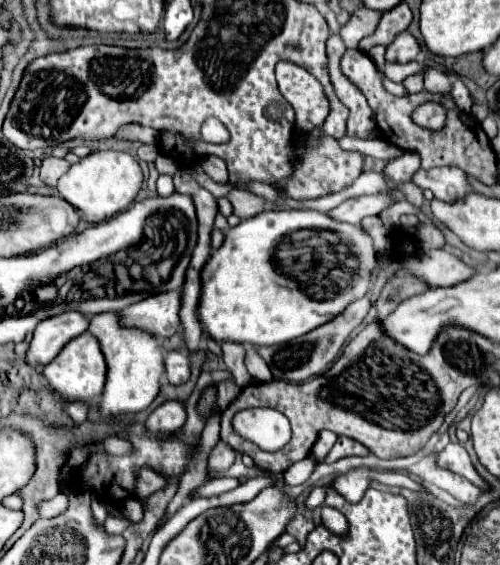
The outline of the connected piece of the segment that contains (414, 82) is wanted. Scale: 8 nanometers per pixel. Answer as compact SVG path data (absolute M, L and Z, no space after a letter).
M416 73L416 75L410 75L404 79L402 83L410 93L418 93L424 89L424 73Z

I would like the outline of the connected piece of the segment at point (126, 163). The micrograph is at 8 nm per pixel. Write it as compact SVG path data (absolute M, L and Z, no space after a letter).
M98 149L90 155L82 157L76 165L68 169L66 175L58 181L60 197L68 199L76 209L82 211L82 217L90 223L100 223L110 219L114 213L126 211L128 205L136 199L142 187L142 169L138 161L126 151L114 149Z

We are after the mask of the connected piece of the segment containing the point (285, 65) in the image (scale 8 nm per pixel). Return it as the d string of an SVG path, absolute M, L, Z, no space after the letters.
M292 61L276 63L276 79L280 85L280 93L294 107L298 117L298 141L304 139L306 129L314 129L322 125L328 113L328 101L324 99L322 85L302 67Z

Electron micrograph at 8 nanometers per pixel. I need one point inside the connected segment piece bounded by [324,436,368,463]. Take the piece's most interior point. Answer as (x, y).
(344, 447)

